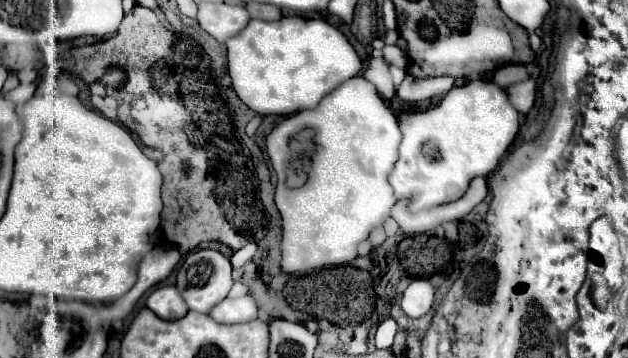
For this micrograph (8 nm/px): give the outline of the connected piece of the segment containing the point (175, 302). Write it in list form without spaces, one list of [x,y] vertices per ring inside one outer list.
[[[160,286],[152,290],[146,298],[146,306],[164,320],[176,320],[188,312],[188,306],[176,286]]]

